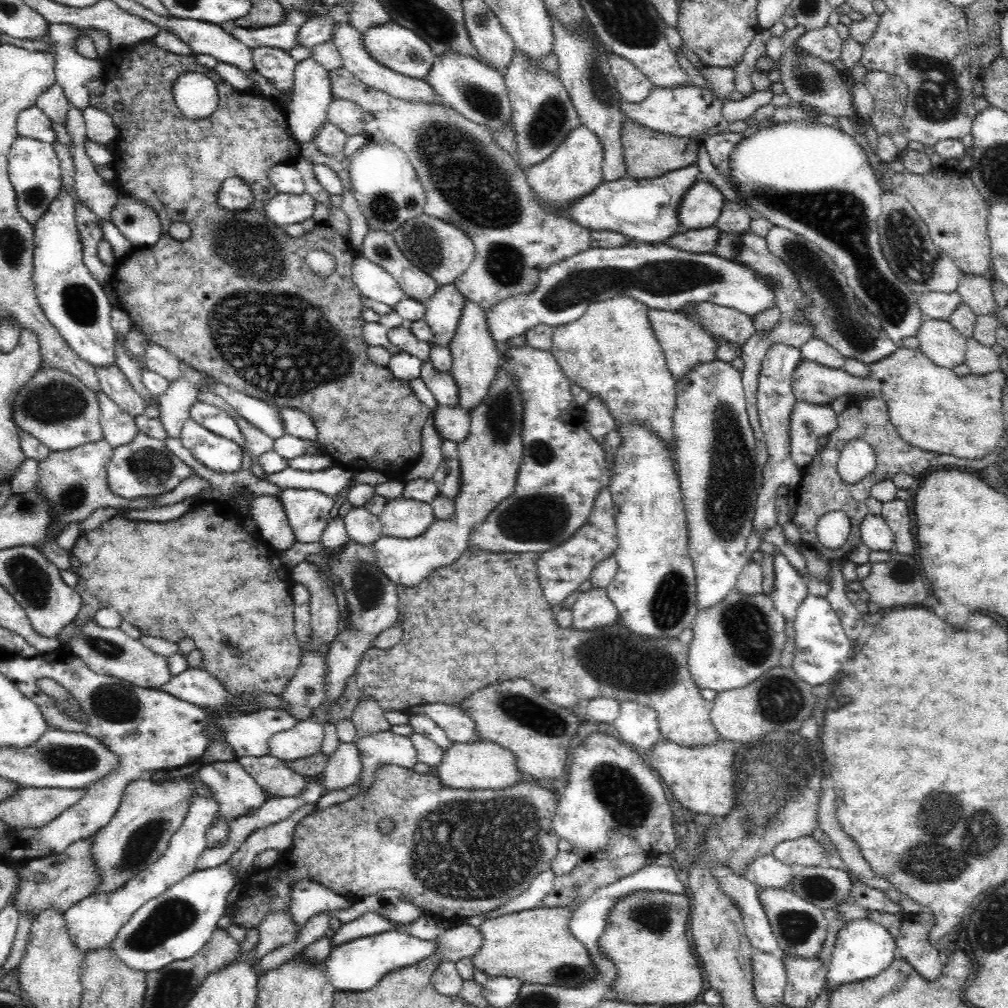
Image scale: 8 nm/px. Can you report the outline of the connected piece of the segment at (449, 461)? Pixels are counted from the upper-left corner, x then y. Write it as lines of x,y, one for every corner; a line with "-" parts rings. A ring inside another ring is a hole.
443,439
440,446
442,462
437,466
433,474
433,481
436,483
437,490
444,496
454,499
460,492
460,467
459,452
456,442

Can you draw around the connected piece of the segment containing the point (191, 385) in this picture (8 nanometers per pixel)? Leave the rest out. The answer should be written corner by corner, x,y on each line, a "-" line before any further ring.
186,367
184,371
184,378
169,383
166,392
157,396
160,411
158,418
168,439
178,439
184,422
191,418
192,406
198,401
198,388
204,387
195,370

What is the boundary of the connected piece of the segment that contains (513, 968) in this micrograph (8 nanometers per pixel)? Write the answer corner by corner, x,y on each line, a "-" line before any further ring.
574,906
546,908
507,914
479,926
482,946
473,956
475,968
492,976
511,976
523,984
579,987
596,978
597,970
585,946
570,932

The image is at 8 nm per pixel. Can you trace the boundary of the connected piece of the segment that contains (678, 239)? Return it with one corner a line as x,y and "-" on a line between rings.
716,226
700,230
680,230
664,242
650,243
650,245
666,245
676,250
688,251
690,254
708,254
712,253
714,242
718,238
718,230

